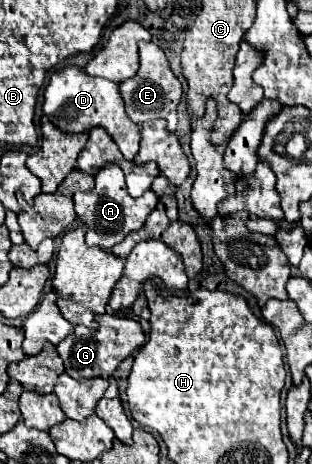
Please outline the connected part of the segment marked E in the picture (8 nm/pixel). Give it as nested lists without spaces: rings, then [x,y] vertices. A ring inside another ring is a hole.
[[[139,43],[139,61],[141,61],[141,67],[139,67],[137,75],[133,79],[119,83],[119,91],[121,91],[123,103],[125,103],[125,111],[137,127],[141,127],[141,123],[145,123],[145,121],[165,119],[167,131],[173,133],[177,127],[177,105],[181,101],[181,95],[183,95],[181,83],[171,73],[167,57],[163,55],[163,51],[155,43]]]

